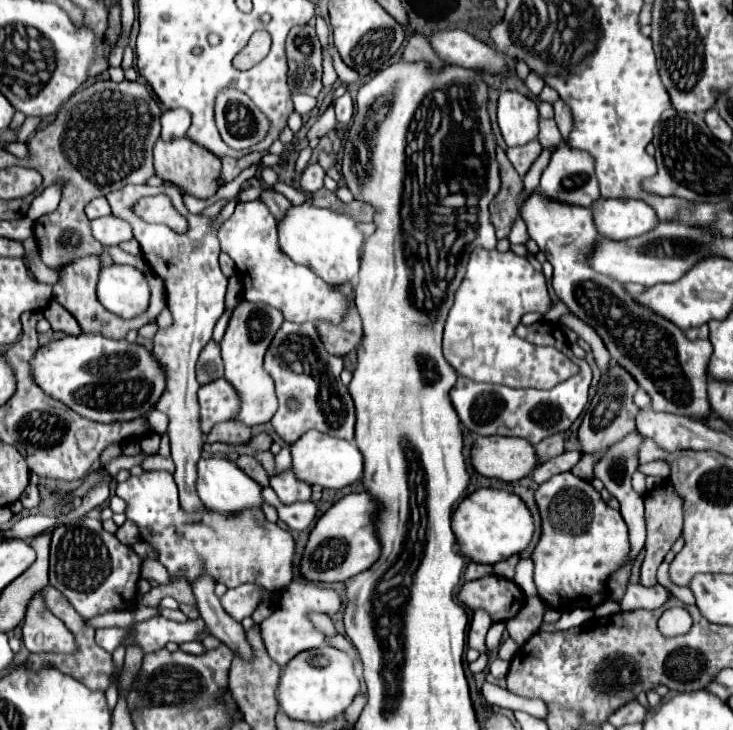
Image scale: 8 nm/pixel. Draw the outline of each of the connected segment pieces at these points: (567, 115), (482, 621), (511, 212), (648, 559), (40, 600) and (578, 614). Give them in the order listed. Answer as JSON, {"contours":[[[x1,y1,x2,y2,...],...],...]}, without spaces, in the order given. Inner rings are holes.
{"contours":[[[556,100,552,106,554,106,554,118,556,118,556,124,558,124,558,130,560,130,562,138,568,140,568,134,572,130,572,112,570,112,570,106,564,100]],[[476,610,472,616,472,622,470,622,470,630,468,630,468,648,474,648,478,652,486,652,484,638,486,638,486,632,490,626,492,626,492,620,490,620,488,612]],[[498,146,496,158,500,162,500,192,492,200,490,206,490,220,496,228,498,238,506,238,510,232,512,222,518,216,518,194,522,192,522,178,516,174,512,164,508,162,504,150]],[[664,484,656,492,644,494,644,506,646,506,646,526,648,526,648,536,646,536,646,546,644,546,644,560,640,566,640,584,642,586,654,586,658,584,656,580,656,570,662,564,664,556,668,554,670,546,678,540,682,532,682,506,680,506,678,494,672,490,670,484]],[[36,592,26,608,24,616,24,646,30,652,74,652,72,632,48,612,44,596]],[[574,608,574,610,568,610,568,612,562,612,560,620,556,622,550,622,550,624,542,624,540,626,540,632,562,632,562,630,568,630,572,626,580,626,582,622,586,622,588,618,592,618,592,610,584,610,584,608]]]}

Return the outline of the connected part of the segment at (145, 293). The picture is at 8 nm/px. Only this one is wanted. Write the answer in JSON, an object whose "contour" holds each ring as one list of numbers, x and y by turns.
{"contour":[[102,266,96,286,100,304,124,318,134,318,148,308,150,290,140,270,134,266]]}

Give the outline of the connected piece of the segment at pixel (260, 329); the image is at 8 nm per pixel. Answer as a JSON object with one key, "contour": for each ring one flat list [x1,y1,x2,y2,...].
{"contour":[[240,302,236,306,232,320,228,324,228,330,220,342,222,360,226,366,226,380,232,384,232,388,240,396,240,410,236,412,234,420,244,422,246,426,270,422,270,418,274,416,274,412,278,408,272,376,268,376,268,372,264,372,264,354,268,350,268,344,272,342,272,336,282,326,282,322,284,322,282,312,272,306]]}

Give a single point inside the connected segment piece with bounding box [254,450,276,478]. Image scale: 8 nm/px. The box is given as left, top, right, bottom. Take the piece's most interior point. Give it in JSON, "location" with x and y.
{"location":[266,458]}

